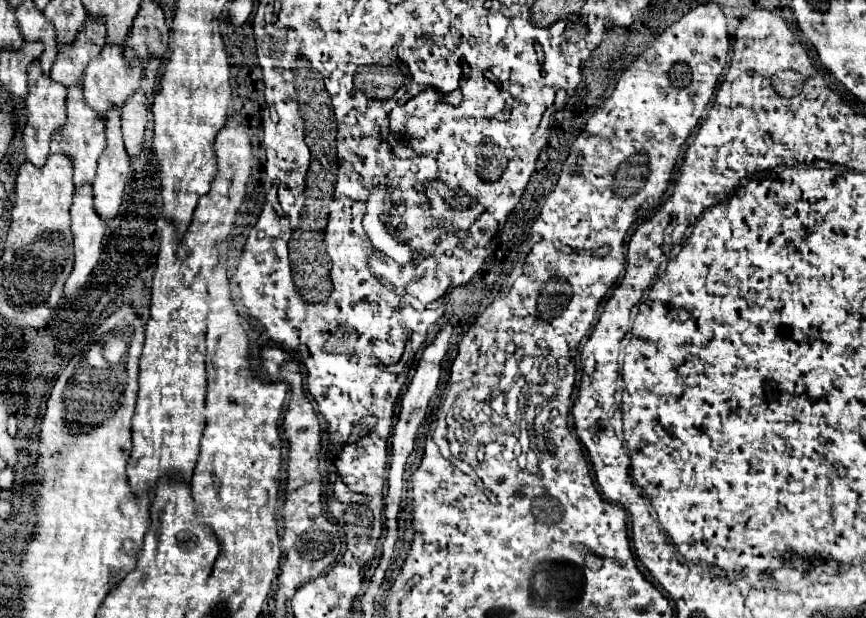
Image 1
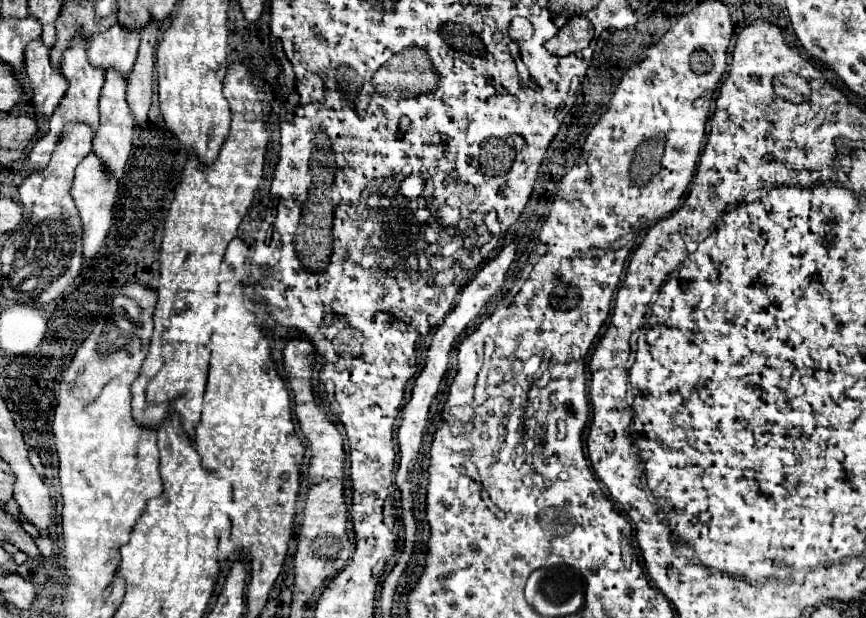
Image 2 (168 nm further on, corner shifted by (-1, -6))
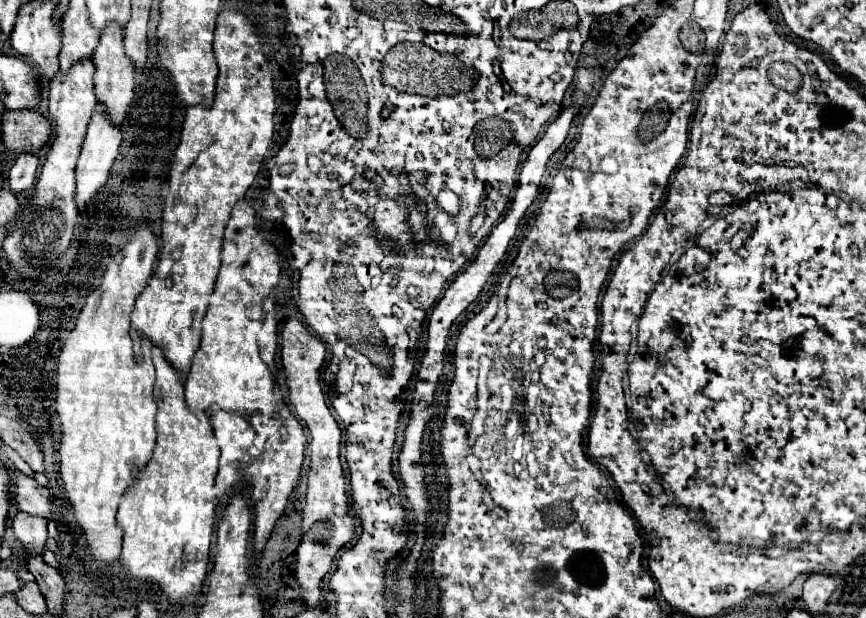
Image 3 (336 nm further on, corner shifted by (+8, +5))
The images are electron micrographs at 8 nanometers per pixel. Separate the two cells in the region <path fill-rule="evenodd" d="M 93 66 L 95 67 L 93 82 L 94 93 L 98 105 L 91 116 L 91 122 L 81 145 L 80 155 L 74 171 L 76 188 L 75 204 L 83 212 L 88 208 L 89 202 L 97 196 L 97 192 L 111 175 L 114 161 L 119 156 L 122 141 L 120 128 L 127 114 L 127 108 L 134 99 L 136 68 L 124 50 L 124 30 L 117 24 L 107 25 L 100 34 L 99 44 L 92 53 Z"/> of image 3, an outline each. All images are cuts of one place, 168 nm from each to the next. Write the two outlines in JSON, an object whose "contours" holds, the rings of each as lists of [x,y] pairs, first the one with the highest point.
{"contours":[[[[117,24],[107,25],[100,34],[99,44],[92,53],[93,66],[95,67],[93,82],[94,93],[98,104],[104,106],[105,114],[115,128],[121,128],[127,114],[127,108],[134,99],[136,68],[124,50],[124,30]]],[[[102,104],[95,106],[95,112],[93,112],[91,122],[89,122],[89,126],[87,127],[74,171],[76,180],[74,194],[75,204],[81,212],[88,208],[89,202],[97,196],[97,192],[102,189],[107,179],[109,179],[114,161],[119,156],[121,141],[122,132],[120,128],[115,128],[115,126],[109,122],[104,111],[104,106],[102,106]]]]}

